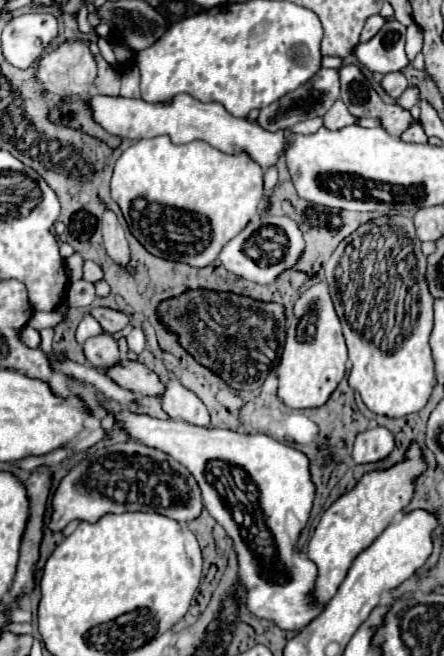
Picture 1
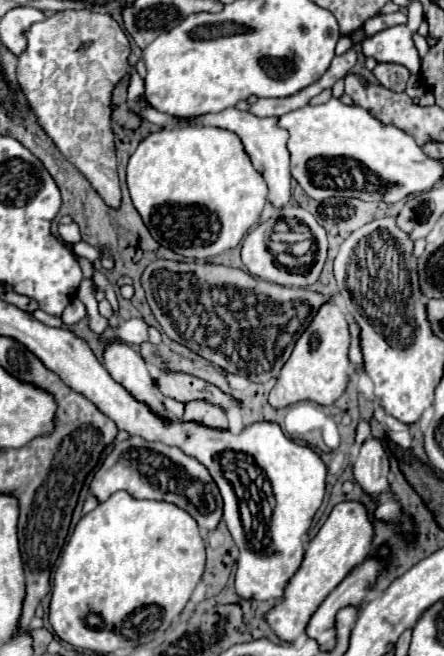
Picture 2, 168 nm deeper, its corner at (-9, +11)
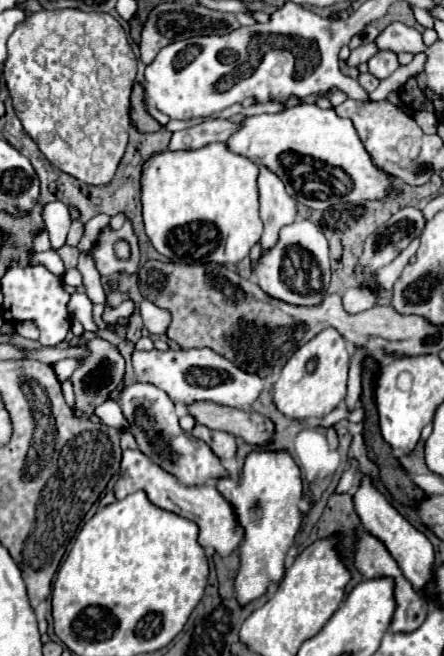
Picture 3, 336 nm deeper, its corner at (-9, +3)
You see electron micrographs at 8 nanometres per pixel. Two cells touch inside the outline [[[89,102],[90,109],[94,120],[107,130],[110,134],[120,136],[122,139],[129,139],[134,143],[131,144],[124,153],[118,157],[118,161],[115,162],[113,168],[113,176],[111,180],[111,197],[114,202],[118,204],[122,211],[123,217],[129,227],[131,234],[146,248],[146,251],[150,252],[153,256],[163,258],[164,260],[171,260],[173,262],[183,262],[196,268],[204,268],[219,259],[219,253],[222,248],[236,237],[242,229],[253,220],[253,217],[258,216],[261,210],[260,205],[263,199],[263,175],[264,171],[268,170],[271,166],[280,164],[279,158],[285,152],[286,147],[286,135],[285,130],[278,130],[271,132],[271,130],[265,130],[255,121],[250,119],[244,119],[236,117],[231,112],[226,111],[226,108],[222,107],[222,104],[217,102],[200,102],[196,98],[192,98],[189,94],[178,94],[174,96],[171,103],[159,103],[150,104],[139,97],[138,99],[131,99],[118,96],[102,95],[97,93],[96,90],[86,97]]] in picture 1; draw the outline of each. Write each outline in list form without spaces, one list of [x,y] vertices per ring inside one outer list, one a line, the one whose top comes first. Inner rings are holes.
[[[96,90],[86,97],[94,120],[110,134],[129,139],[133,142],[140,139],[168,136],[173,144],[188,144],[193,140],[203,140],[228,155],[246,154],[250,160],[268,170],[271,166],[280,164],[279,158],[285,152],[285,130],[271,132],[265,130],[255,121],[236,117],[226,111],[217,102],[200,102],[189,94],[174,96],[171,103],[150,104],[139,97],[131,99],[118,96],[102,95]]]
[[[170,137],[140,139],[118,157],[113,168],[111,197],[118,204],[131,234],[153,256],[204,268],[219,259],[222,248],[258,216],[263,199],[260,165],[246,154],[228,155],[203,140],[173,144]]]

